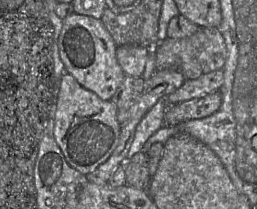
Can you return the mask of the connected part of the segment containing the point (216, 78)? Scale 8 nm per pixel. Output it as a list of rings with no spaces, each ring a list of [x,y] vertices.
[[[223,69],[204,74],[197,79],[187,79],[183,85],[166,97],[169,106],[204,97],[218,91],[223,84]]]

